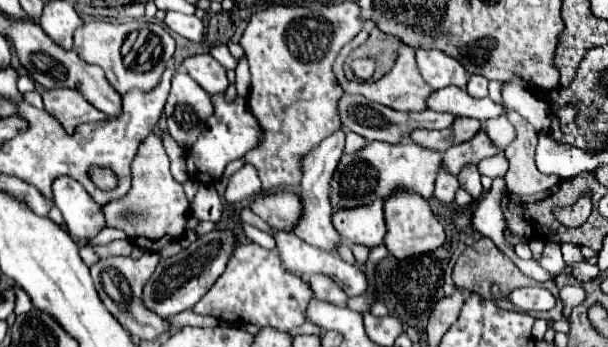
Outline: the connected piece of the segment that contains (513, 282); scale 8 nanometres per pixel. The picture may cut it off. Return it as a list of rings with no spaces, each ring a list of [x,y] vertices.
[[[482,236],[473,246],[469,246],[455,262],[455,268],[453,268],[453,282],[457,288],[465,288],[469,292],[477,292],[481,294],[483,298],[489,298],[489,290],[491,290],[491,284],[497,282],[501,286],[501,298],[499,298],[499,306],[505,306],[503,302],[507,302],[507,294],[513,292],[515,288],[521,288],[521,286],[545,286],[551,290],[551,294],[557,298],[557,304],[553,310],[549,312],[541,312],[539,318],[545,318],[549,322],[553,320],[563,320],[563,306],[561,306],[561,300],[559,300],[559,290],[567,284],[573,284],[573,286],[581,286],[579,280],[575,280],[573,276],[557,276],[549,282],[537,282],[537,280],[531,280],[531,278],[525,278],[525,274],[507,258],[496,247],[494,242],[487,237]]]

